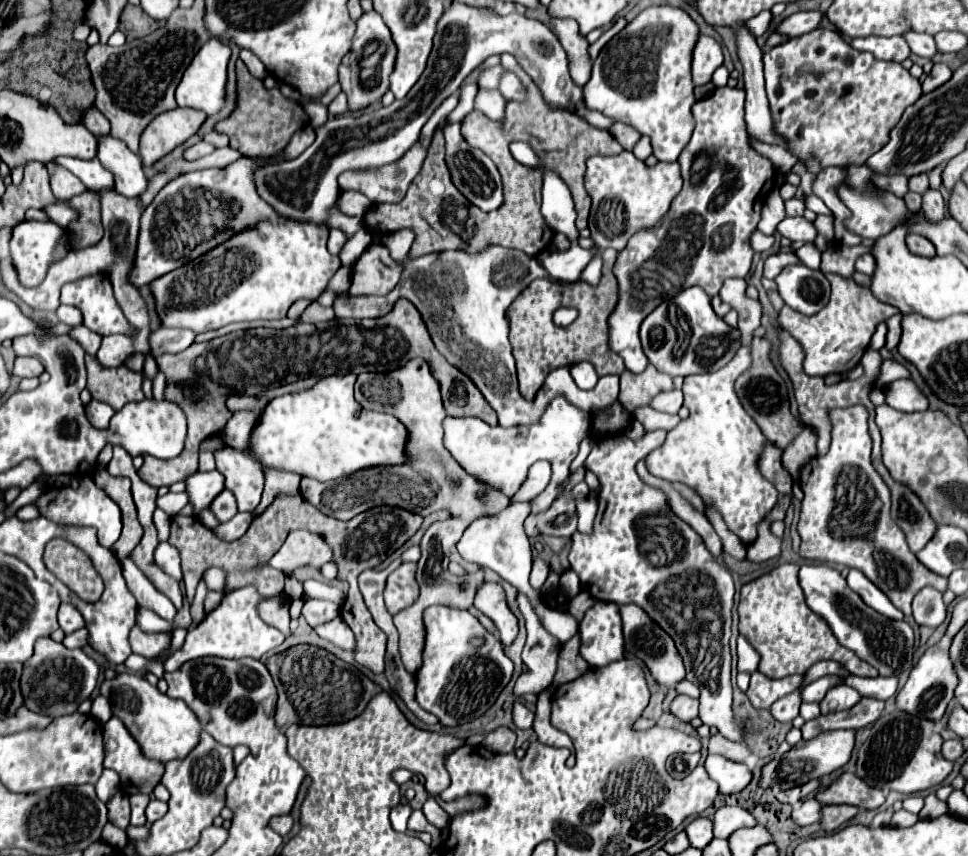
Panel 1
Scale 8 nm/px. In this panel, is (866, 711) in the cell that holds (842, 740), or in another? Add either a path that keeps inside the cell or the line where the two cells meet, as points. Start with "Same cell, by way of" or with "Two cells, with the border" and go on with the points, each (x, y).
Two cells, with the border (803, 740), (810, 741), (810, 739), (818, 737), (820, 733), (827, 733), (828, 731), (837, 731), (840, 729), (854, 730), (855, 732)

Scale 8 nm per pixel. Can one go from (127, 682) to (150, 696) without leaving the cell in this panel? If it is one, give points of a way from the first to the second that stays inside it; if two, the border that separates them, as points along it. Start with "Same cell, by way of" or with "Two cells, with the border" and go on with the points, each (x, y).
Same cell, by way of (140, 687)

